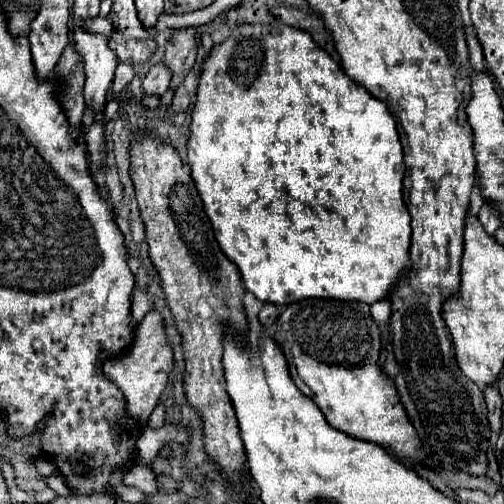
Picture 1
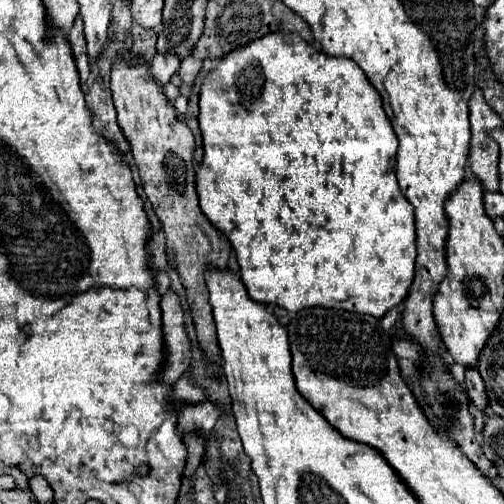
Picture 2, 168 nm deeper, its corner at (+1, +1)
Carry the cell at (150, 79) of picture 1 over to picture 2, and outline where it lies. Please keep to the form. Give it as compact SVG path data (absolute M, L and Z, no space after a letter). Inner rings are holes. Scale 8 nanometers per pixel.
M155 53L155 57L151 59L151 75L161 83L169 83L171 75L177 73L181 61L175 53Z

